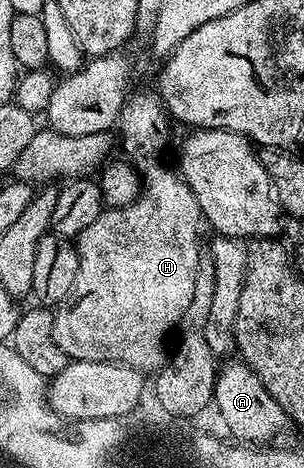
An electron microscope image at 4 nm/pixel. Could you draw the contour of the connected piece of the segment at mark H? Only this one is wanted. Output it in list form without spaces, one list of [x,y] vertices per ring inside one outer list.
[[[157,91],[138,92],[127,99],[126,105],[122,108],[120,117],[120,129],[122,128],[122,148],[125,159],[133,164],[138,175],[142,177],[142,193],[138,195],[137,200],[133,200],[128,206],[123,208],[111,208],[103,210],[100,218],[96,218],[96,222],[92,222],[92,226],[88,226],[76,238],[76,247],[78,250],[78,273],[76,274],[76,282],[74,288],[66,295],[66,299],[57,305],[54,312],[54,341],[56,346],[60,346],[60,350],[64,350],[64,354],[70,360],[109,360],[112,364],[126,364],[130,368],[137,368],[143,374],[157,373],[168,360],[168,341],[171,339],[172,333],[178,326],[184,310],[191,301],[192,290],[195,289],[195,279],[197,270],[197,258],[200,249],[198,243],[198,224],[203,223],[202,211],[196,202],[196,198],[192,194],[192,190],[188,190],[188,186],[178,175],[173,167],[165,168],[158,159],[162,156],[162,151],[166,148],[166,127],[172,124],[171,117],[165,108],[162,107],[162,100],[158,97]]]

